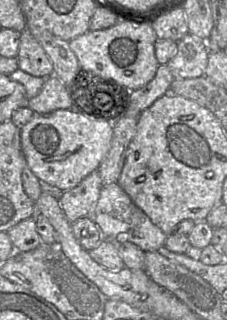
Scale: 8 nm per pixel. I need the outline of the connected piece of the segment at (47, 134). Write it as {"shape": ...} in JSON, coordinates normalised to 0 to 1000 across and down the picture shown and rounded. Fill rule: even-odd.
{"shape":[[[308,341],[150,353],[88,400],[88,431],[97,478],[137,538],[176,566],[291,600],[432,531],[489,456],[493,381]]]}

